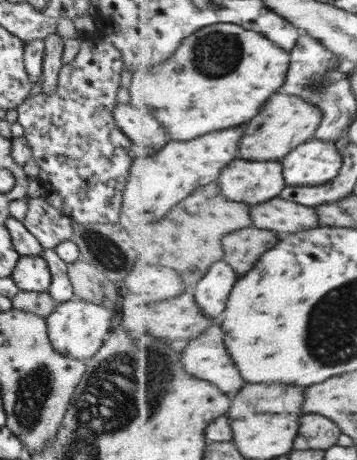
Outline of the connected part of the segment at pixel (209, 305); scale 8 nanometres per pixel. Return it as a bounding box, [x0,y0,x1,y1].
[192,260,239,319]

